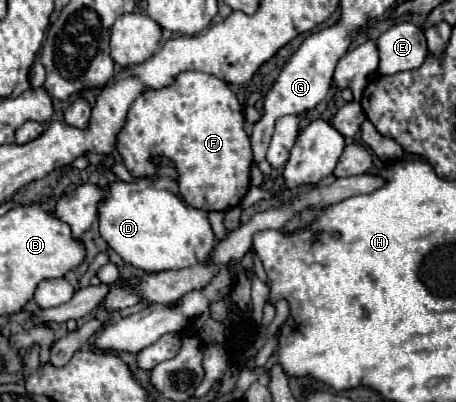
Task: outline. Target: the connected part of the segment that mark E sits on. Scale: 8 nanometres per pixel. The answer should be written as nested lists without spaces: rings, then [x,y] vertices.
[[[409,21],[395,23],[387,33],[383,33],[377,39],[377,47],[381,57],[379,61],[381,75],[417,69],[429,55],[421,29]]]

